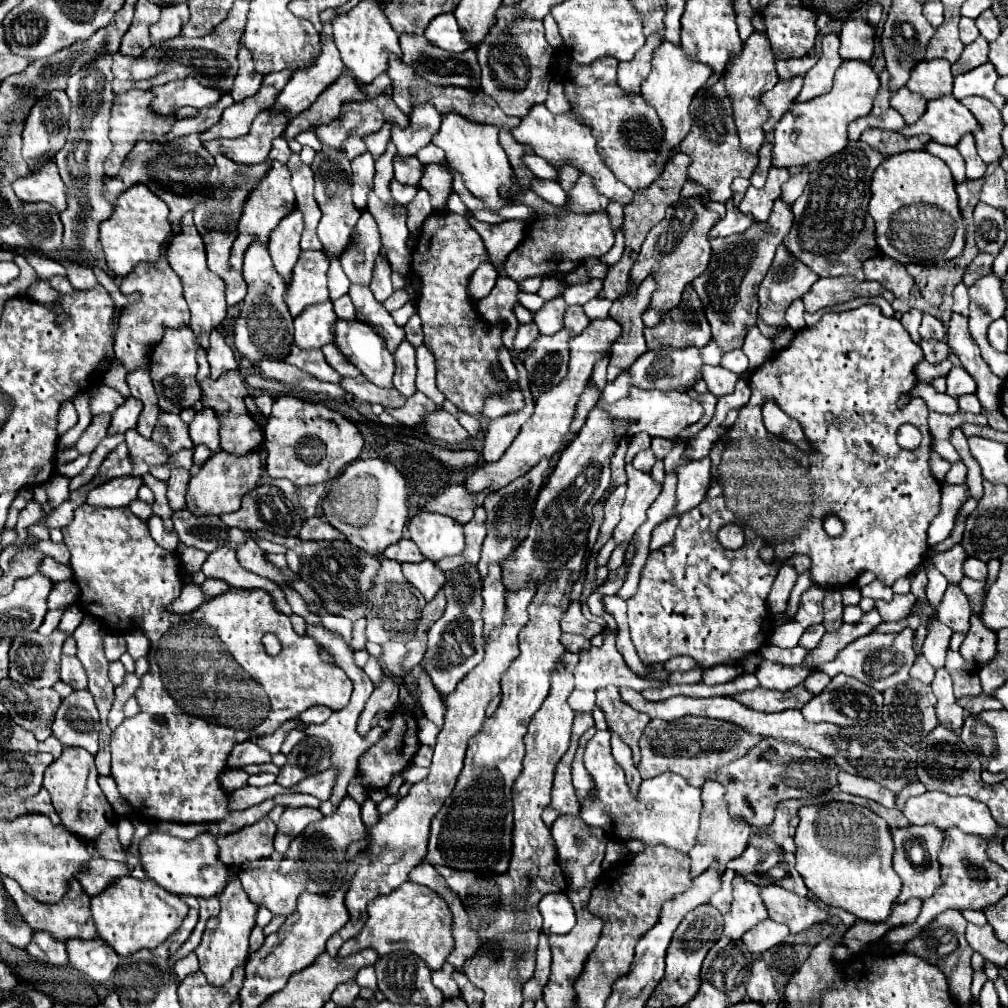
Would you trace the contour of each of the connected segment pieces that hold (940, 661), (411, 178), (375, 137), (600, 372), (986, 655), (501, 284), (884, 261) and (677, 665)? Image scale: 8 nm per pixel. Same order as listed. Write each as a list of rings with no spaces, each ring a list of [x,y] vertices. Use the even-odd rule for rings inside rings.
[[[936,620],[932,624],[928,624],[928,638],[924,640],[922,654],[934,668],[944,666],[944,658],[946,658],[948,646],[950,646],[950,638],[952,638],[952,630],[948,630],[948,626],[938,624]]]
[[[394,158],[394,178],[400,184],[408,184],[408,186],[418,188],[420,178],[424,174],[422,168],[424,166],[420,164],[418,158]]]
[[[384,124],[384,128],[376,134],[370,134],[364,138],[368,152],[372,154],[372,158],[380,158],[386,152],[386,144],[390,140],[390,124]]]
[[[607,351],[605,356],[596,364],[596,368],[594,368],[594,374],[592,374],[592,380],[600,386],[600,388],[604,388],[606,386],[606,376],[607,376],[607,367],[610,361],[611,352]]]
[[[976,616],[970,618],[970,630],[960,646],[960,654],[978,666],[988,664],[996,656],[996,634]]]
[[[498,278],[494,290],[484,300],[476,302],[476,312],[490,324],[502,324],[502,342],[514,354],[512,342],[516,336],[518,320],[512,308],[518,304],[518,284],[512,278]]]
[[[876,256],[864,262],[864,274],[866,280],[876,280],[888,290],[892,290],[898,300],[908,300],[914,280],[906,272],[904,264],[898,264],[888,256]]]
[[[674,656],[674,658],[670,658],[668,662],[664,662],[664,670],[666,670],[666,672],[690,670],[690,668],[696,668],[696,664],[694,664],[694,660],[688,658],[688,656]]]

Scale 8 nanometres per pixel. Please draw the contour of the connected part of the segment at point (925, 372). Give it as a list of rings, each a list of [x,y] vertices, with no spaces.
[[[924,360],[924,362],[920,362],[920,368],[916,370],[916,374],[918,374],[920,382],[932,384],[932,380],[936,380],[936,378],[946,378],[950,370],[952,370],[952,362],[950,360],[944,360],[940,364],[928,364]]]

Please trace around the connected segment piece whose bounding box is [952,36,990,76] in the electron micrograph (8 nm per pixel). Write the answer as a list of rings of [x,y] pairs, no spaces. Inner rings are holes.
[[[980,36],[976,42],[972,42],[970,46],[964,48],[960,60],[956,64],[952,64],[952,74],[964,74],[976,66],[982,66],[984,62],[988,62],[988,40],[984,36]]]

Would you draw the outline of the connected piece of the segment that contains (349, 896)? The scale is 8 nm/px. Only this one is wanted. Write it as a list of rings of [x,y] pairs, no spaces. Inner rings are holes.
[[[530,582],[526,588],[520,588],[516,592],[506,592],[506,616],[504,624],[498,630],[490,632],[490,642],[486,642],[486,654],[484,660],[472,670],[472,674],[466,674],[464,680],[456,686],[454,692],[446,696],[446,724],[438,734],[438,742],[434,748],[434,760],[430,766],[428,778],[414,784],[410,788],[410,794],[400,798],[394,810],[370,828],[372,842],[366,848],[366,856],[356,856],[352,862],[352,882],[346,892],[346,908],[350,912],[350,922],[338,930],[326,946],[326,952],[336,956],[340,946],[358,934],[358,930],[364,926],[368,914],[366,904],[376,898],[378,894],[390,894],[394,892],[406,878],[408,872],[420,864],[424,858],[424,852],[428,852],[428,836],[430,836],[430,822],[440,812],[444,800],[452,794],[454,784],[458,780],[458,774],[464,766],[464,754],[468,747],[468,740],[477,734],[486,719],[486,706],[488,702],[500,692],[500,678],[512,664],[512,658],[518,656],[518,632],[528,622],[528,604],[532,596],[536,594],[536,584]],[[366,874],[366,878],[362,878]]]

